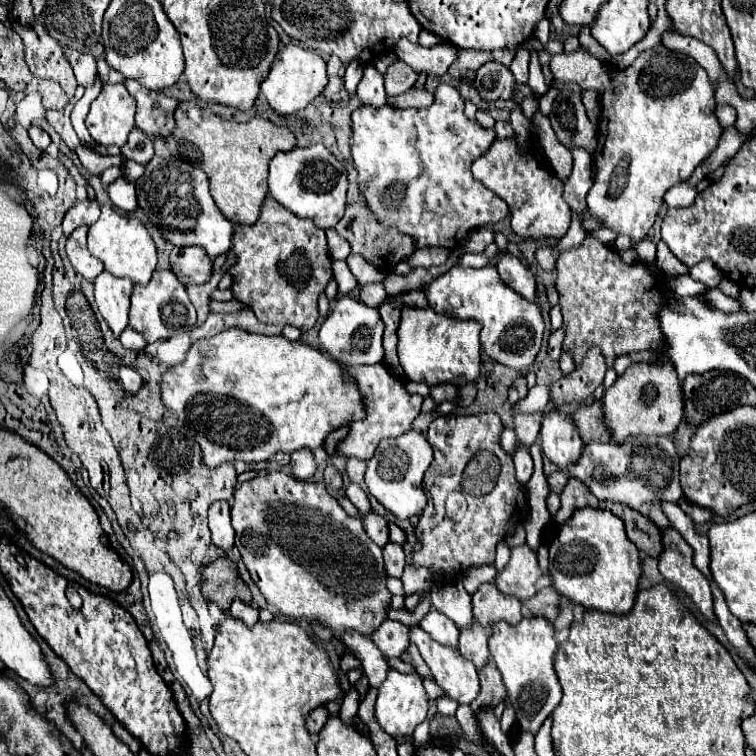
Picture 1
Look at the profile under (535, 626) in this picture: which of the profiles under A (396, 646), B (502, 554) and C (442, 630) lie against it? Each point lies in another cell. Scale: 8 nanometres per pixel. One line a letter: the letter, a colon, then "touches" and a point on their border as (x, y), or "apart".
A: apart
B: apart
C: apart

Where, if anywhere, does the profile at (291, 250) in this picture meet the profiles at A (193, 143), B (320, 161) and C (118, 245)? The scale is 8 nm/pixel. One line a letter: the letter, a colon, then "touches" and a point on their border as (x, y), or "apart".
A: touches (257, 218)
B: touches (294, 213)
C: apart

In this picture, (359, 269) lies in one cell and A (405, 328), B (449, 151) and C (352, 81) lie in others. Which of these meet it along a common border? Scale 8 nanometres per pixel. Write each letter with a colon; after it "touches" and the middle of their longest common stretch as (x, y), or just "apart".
A: apart
B: apart
C: apart

